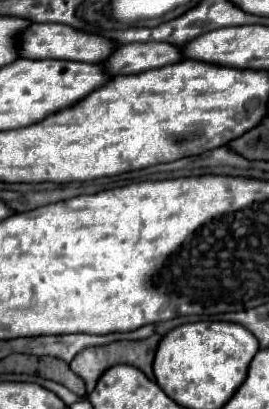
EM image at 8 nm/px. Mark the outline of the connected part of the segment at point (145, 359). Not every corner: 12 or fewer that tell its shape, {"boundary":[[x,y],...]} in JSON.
{"boundary":[[159,335],[87,347],[71,369],[91,393],[103,371],[131,363],[149,379]]}

